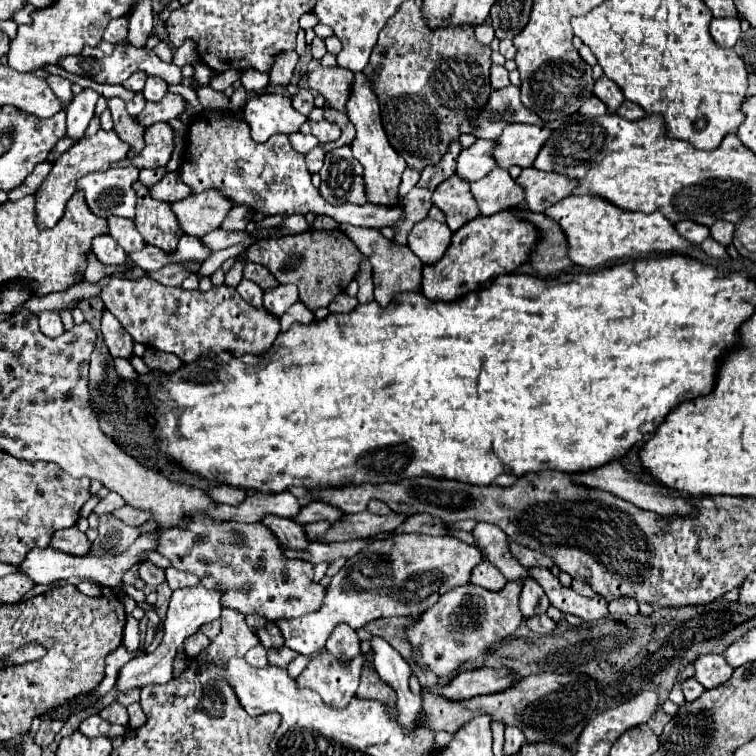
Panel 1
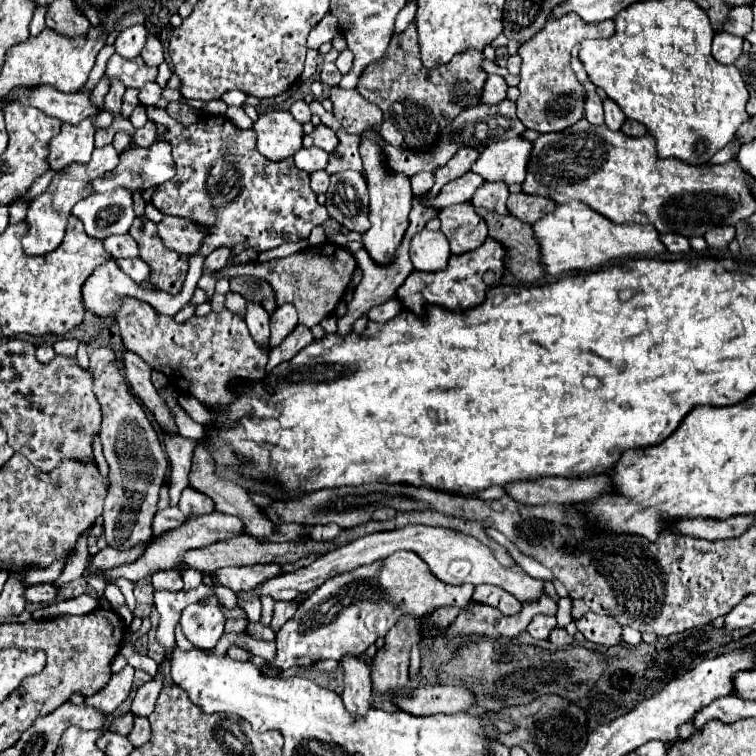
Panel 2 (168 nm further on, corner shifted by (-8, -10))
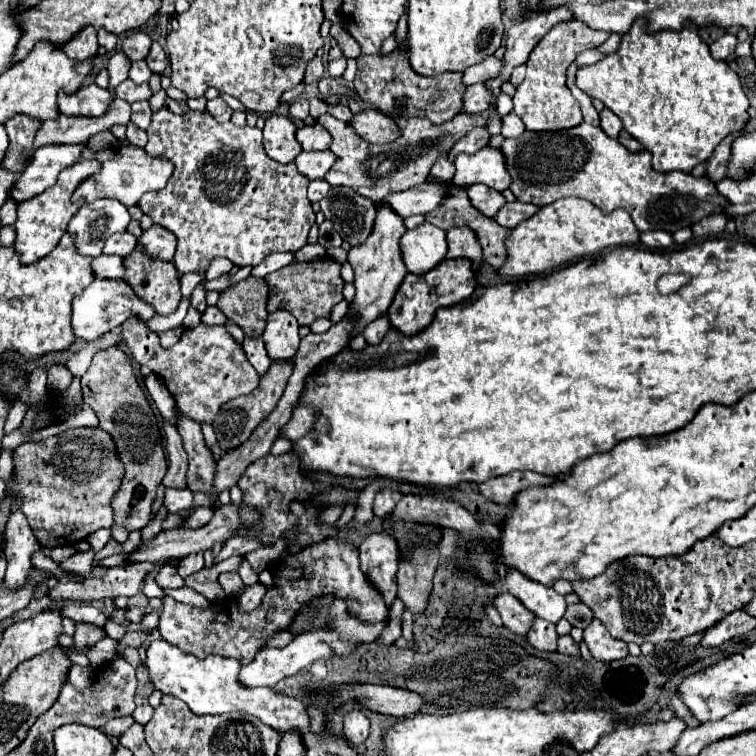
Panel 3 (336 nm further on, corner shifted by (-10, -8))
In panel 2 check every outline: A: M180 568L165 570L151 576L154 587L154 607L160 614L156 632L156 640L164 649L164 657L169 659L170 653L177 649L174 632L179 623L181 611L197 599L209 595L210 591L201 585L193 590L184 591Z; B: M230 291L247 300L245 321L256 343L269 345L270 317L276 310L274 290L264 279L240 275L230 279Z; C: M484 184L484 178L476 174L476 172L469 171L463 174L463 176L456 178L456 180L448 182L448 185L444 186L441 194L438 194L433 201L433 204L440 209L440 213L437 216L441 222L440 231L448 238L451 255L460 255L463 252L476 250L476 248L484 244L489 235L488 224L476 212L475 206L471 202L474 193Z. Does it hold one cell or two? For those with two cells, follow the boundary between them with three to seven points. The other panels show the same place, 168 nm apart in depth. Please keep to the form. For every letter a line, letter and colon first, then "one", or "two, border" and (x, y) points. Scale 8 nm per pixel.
A: two, border (182, 589), (176, 591), (157, 589), (155, 591)
B: two, border (247, 301), (257, 301), (270, 314)
C: two, border (470, 201), (455, 203), (440, 209)

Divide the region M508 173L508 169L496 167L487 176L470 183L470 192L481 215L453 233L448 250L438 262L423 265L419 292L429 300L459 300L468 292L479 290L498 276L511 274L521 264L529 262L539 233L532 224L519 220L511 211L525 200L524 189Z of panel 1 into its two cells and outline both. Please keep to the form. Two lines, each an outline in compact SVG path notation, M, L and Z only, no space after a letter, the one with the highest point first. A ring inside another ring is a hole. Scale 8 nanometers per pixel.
M496 167L487 176L470 183L470 192L482 216L492 216L525 203L524 189L508 173L508 169Z
M511 210L492 216L478 216L454 232L450 246L438 262L423 265L420 291L433 301L455 301L468 292L479 290L503 274L511 274L521 264L529 262L536 249L539 233L525 220L519 220Z

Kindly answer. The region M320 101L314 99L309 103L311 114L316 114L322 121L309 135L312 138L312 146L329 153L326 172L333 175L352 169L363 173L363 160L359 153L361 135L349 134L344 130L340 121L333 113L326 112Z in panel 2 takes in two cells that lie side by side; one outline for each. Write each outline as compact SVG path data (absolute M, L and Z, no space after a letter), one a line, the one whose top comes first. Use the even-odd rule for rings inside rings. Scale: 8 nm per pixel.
M314 99L309 103L311 114L319 116L322 124L334 130L339 139L336 149L329 153L329 160L325 166L326 172L333 175L343 170L352 169L363 173L363 160L359 153L361 135L349 134L347 130L344 130L340 121L335 118L333 113L326 112L320 101Z
M320 124L314 127L313 132L311 132L310 138L312 138L312 146L317 146L325 152L333 152L339 144L338 136L334 133L334 130Z

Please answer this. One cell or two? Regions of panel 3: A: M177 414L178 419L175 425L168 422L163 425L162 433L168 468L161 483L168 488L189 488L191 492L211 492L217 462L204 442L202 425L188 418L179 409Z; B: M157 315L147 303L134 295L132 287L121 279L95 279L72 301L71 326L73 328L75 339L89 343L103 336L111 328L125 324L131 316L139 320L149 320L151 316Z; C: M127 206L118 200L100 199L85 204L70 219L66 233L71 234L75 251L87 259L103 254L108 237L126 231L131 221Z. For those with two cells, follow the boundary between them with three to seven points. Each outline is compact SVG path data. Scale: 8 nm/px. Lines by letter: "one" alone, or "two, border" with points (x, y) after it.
A: two, border (175, 424), (175, 428), (181, 437), (183, 449), (187, 455), (187, 487)
B: one
C: one

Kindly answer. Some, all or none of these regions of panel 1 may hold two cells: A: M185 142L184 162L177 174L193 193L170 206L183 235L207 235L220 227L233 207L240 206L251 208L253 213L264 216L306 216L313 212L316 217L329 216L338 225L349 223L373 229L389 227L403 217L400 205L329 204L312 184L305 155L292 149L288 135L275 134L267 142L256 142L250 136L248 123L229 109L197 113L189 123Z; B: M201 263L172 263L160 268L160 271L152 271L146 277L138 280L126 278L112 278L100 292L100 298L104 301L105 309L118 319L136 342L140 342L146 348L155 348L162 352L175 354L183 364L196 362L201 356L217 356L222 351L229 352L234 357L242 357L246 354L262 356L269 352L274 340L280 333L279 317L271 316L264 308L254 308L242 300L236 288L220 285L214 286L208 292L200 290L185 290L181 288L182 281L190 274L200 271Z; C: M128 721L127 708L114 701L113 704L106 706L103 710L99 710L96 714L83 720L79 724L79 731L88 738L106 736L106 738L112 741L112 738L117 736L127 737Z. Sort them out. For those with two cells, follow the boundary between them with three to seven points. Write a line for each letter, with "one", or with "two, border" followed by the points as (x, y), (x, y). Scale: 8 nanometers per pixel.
A: two, border (193, 193), (214, 189), (225, 196), (231, 202), (232, 207)
B: two, border (146, 277), (164, 285), (179, 287)
C: two, border (96, 713), (106, 721), (122, 723), (126, 726)

